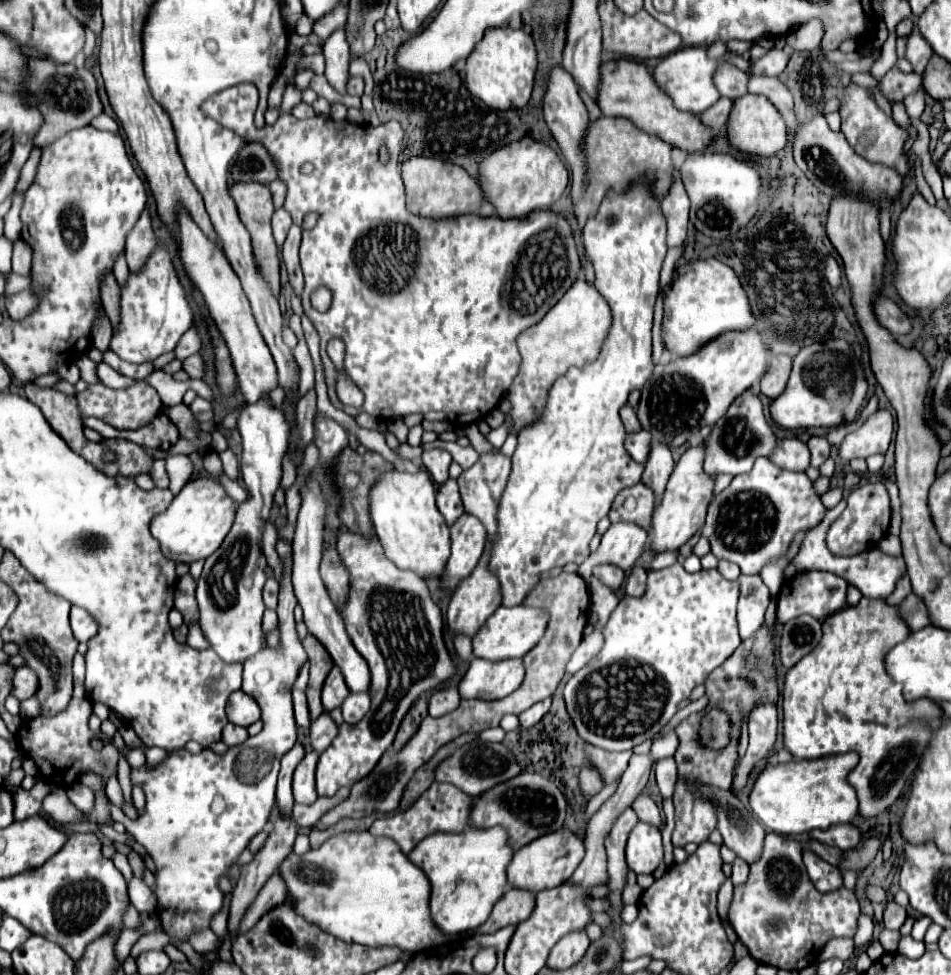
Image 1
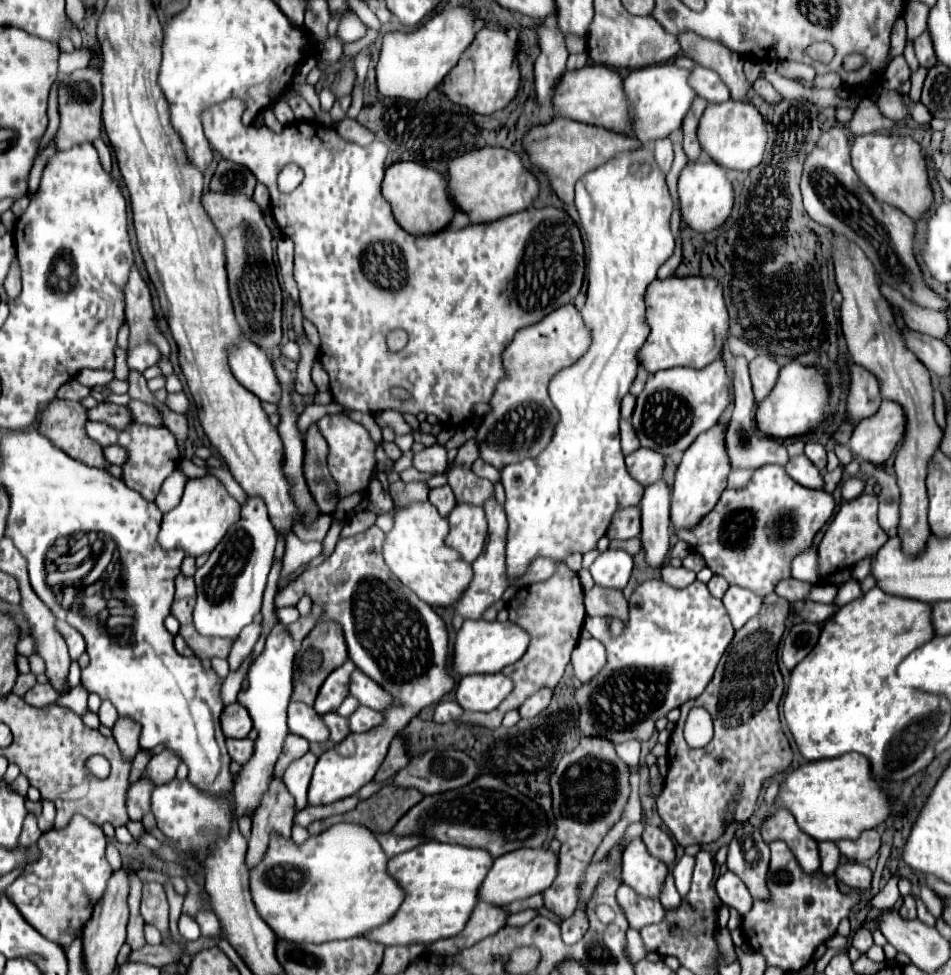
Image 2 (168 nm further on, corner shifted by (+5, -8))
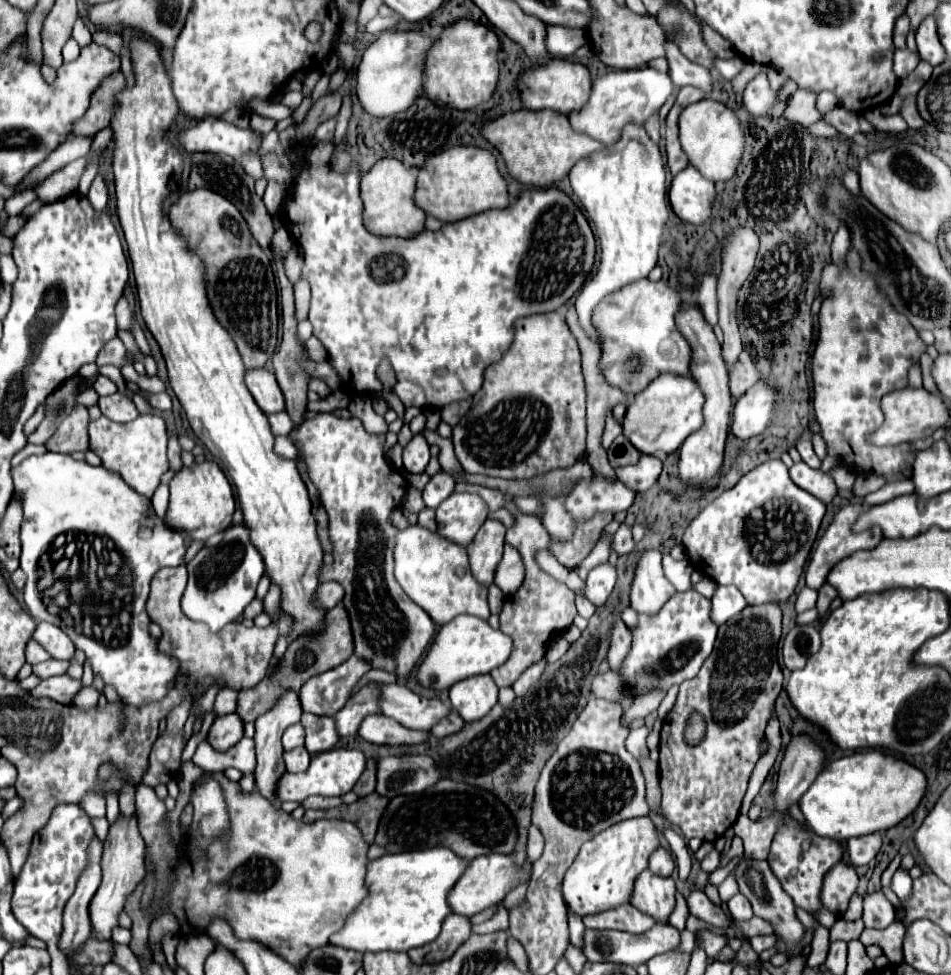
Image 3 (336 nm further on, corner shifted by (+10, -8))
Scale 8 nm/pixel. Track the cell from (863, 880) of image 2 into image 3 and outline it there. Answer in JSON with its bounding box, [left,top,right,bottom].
[863,892,895,928]

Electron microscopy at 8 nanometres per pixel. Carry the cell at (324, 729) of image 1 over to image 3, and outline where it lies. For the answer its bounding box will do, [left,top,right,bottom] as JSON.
[335,684,379,736]

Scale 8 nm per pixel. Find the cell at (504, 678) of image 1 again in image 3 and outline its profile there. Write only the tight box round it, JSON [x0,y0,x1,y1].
[449,674,499,722]

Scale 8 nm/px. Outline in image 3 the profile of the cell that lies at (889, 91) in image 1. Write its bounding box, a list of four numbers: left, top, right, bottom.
[893,48,919,78]

